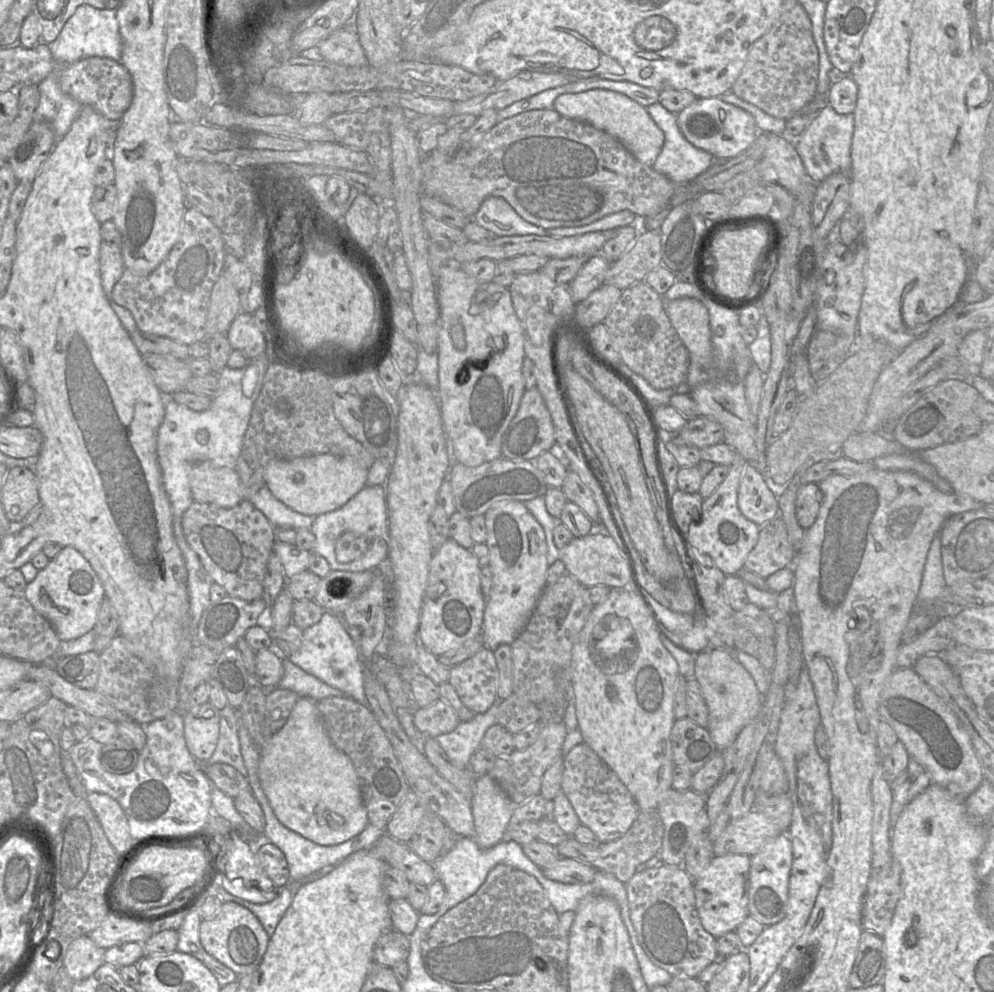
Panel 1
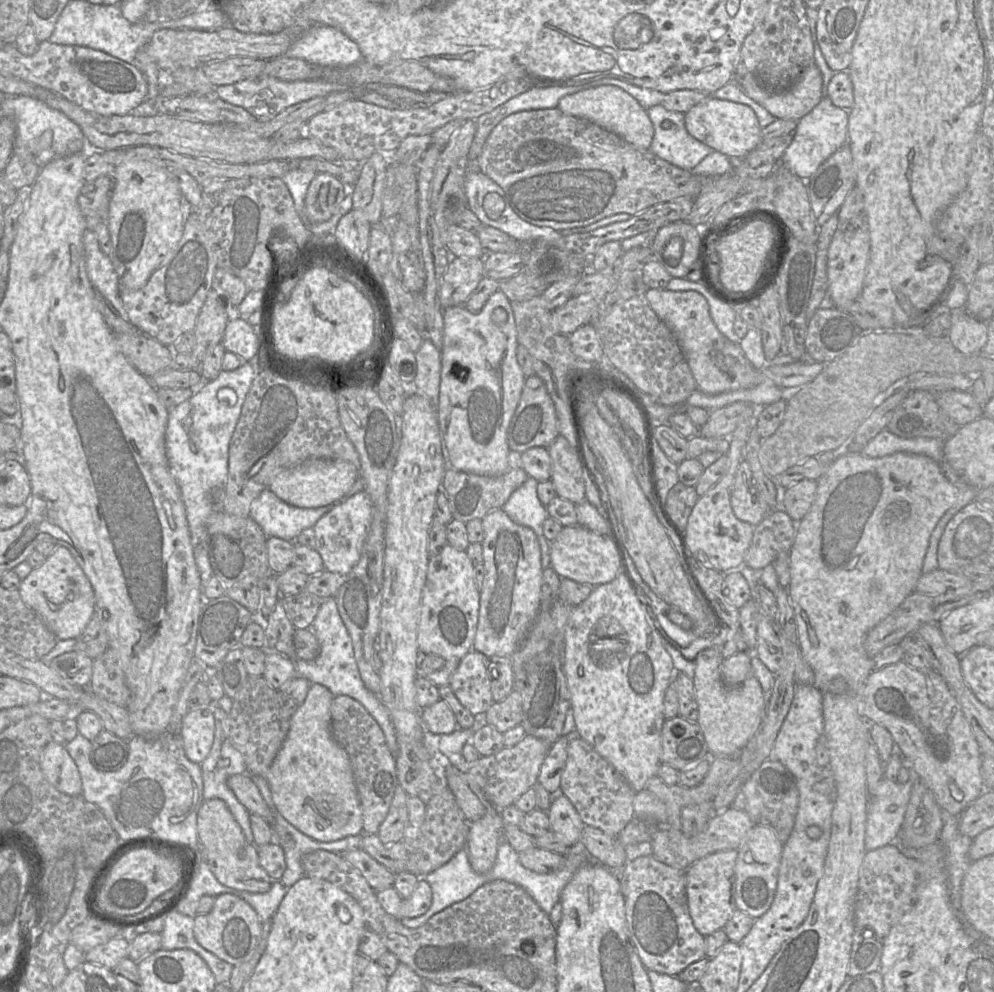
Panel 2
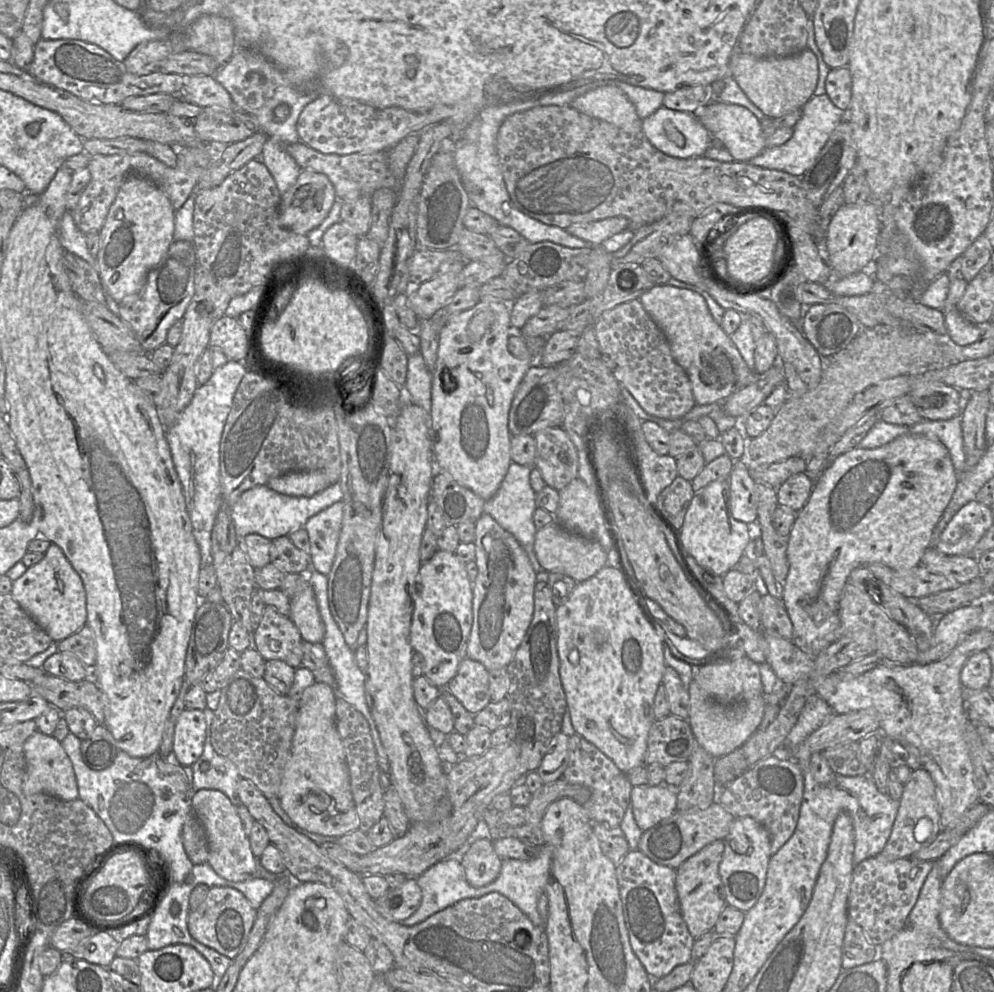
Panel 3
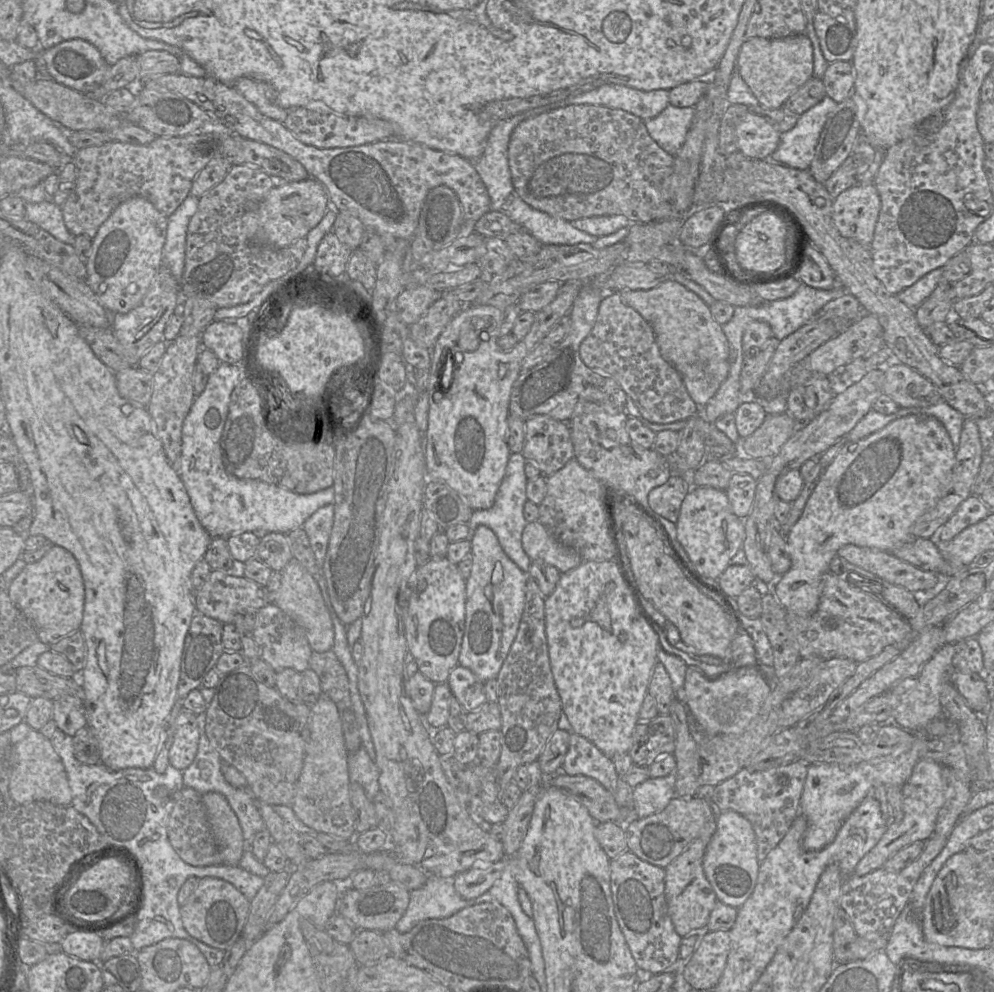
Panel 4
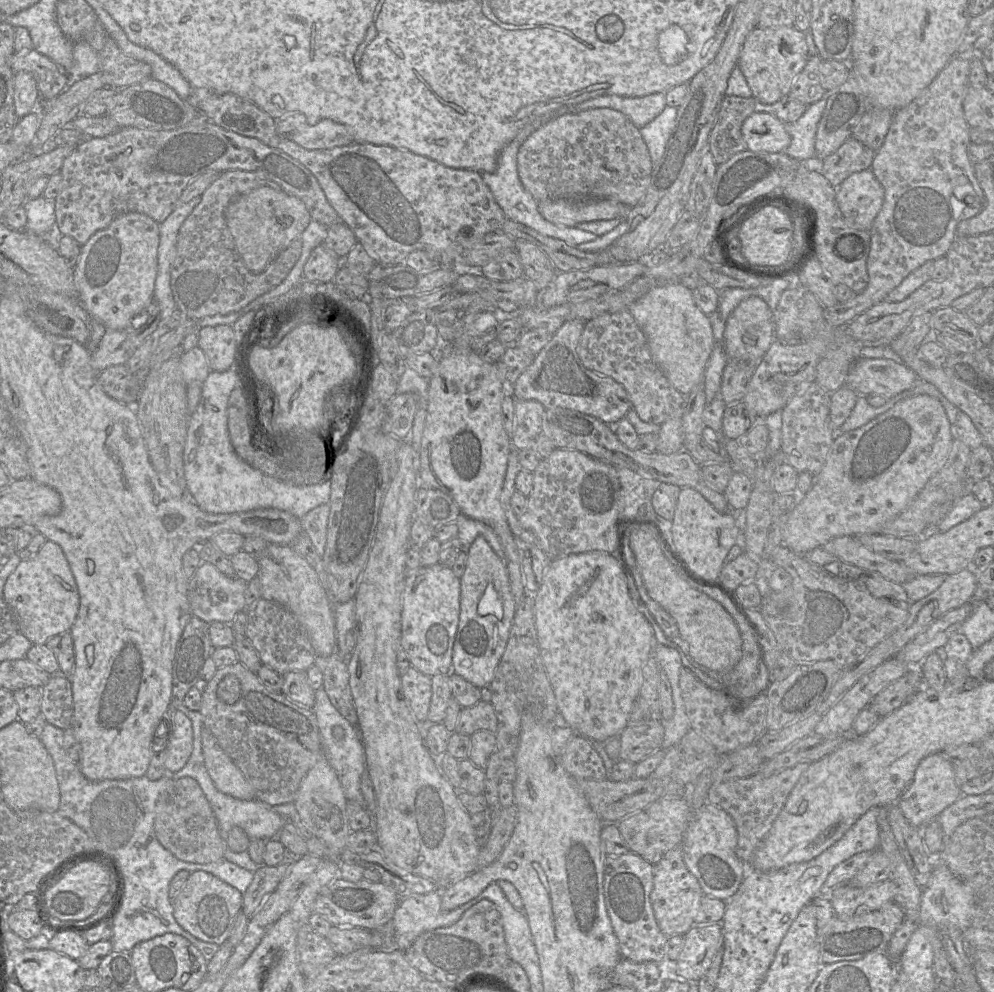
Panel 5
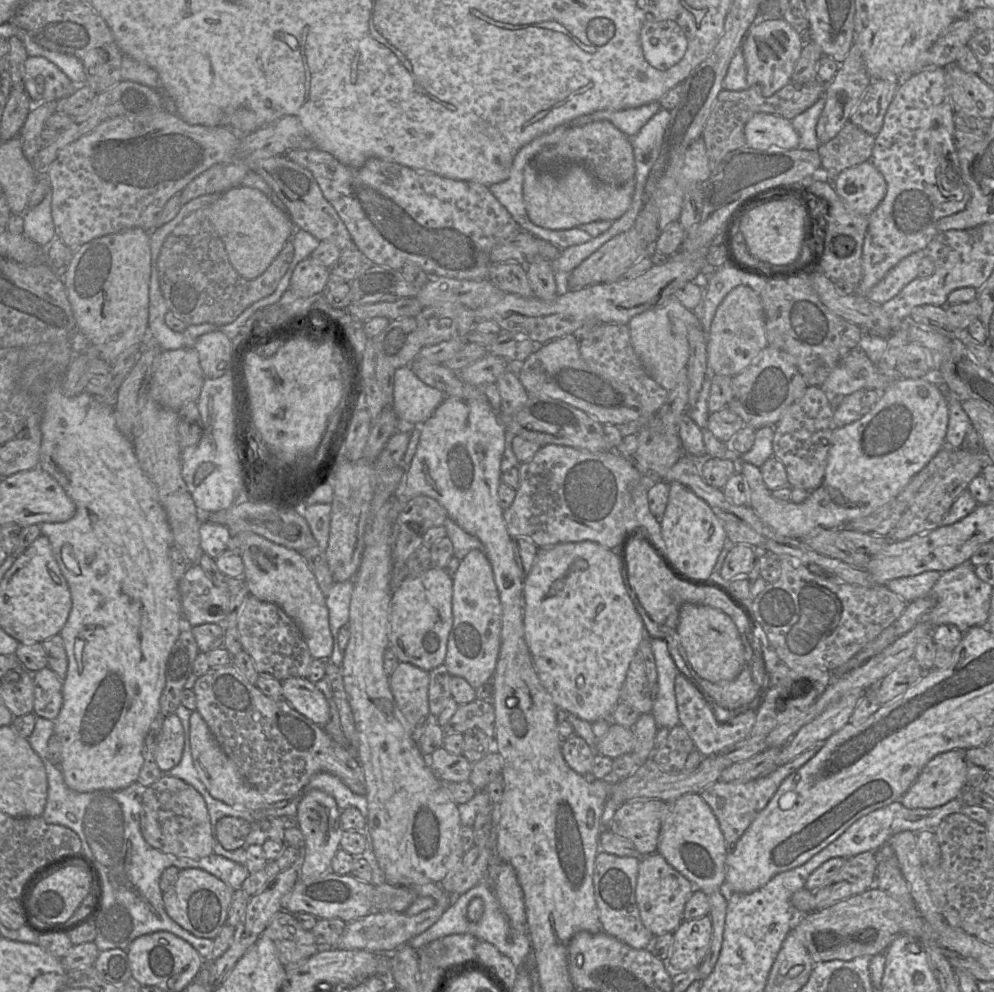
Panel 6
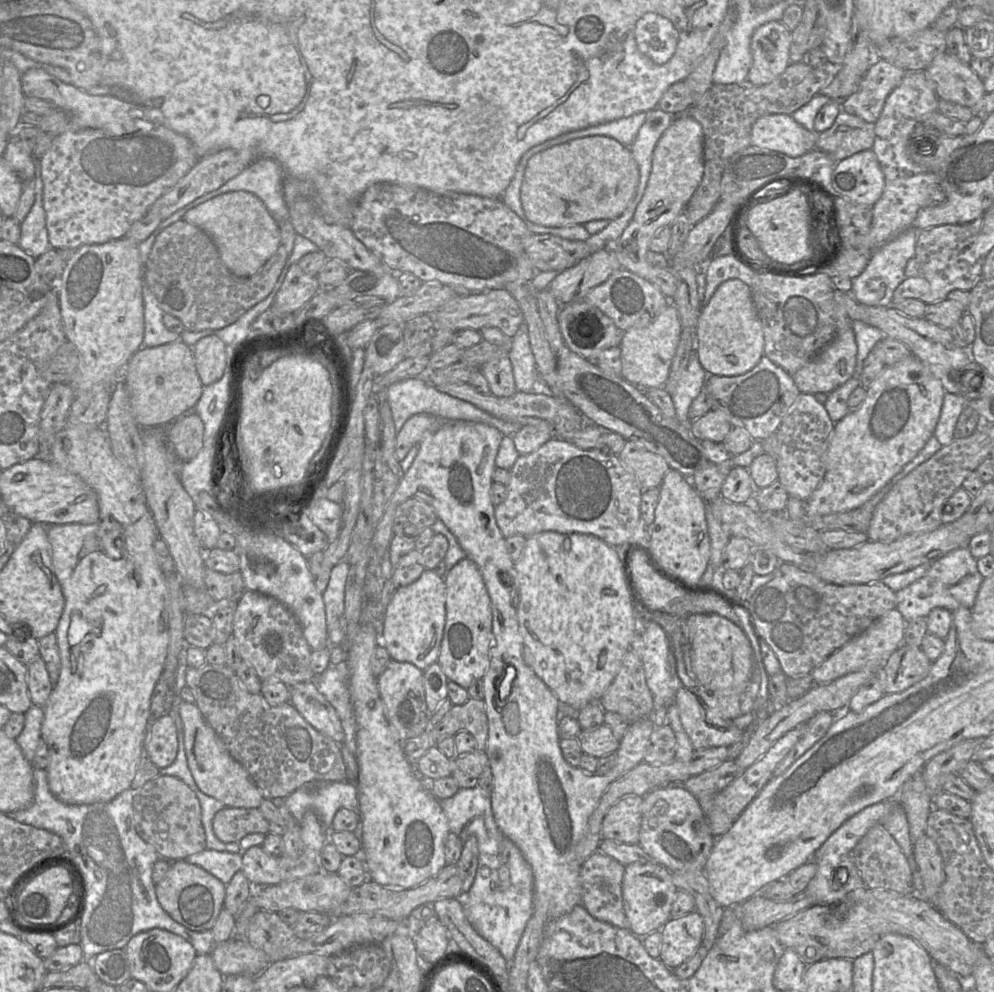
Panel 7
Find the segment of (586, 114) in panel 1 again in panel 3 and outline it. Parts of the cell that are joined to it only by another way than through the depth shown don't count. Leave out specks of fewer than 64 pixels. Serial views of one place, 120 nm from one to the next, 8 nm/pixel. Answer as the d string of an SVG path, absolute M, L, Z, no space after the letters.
M614 85L600 86L575 98L570 107L591 117L607 121L630 134L642 131L642 119L632 102Z

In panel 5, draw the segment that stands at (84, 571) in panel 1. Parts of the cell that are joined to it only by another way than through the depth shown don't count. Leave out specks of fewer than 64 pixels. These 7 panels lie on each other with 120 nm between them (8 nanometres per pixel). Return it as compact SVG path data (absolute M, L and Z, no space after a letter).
M49 540L44 543L35 557L21 560L5 583L3 598L15 617L19 632L33 645L45 644L53 636L70 632L80 606L78 587L65 554L58 544Z

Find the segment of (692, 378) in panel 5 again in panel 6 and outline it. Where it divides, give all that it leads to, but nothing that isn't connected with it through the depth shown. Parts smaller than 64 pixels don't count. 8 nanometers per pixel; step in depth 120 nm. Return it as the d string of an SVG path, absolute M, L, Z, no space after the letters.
M674 296L663 306L634 316L627 324L632 346L643 368L667 391L675 388L680 372L686 370L689 359L687 335L692 324L699 324L697 313L685 308Z

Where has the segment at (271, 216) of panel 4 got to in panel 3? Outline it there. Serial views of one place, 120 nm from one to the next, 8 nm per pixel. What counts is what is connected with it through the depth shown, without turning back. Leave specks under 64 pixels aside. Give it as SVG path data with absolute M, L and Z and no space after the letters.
M302 170L295 184L281 195L278 207L280 226L298 234L307 234L328 216L336 199L335 188L326 175Z

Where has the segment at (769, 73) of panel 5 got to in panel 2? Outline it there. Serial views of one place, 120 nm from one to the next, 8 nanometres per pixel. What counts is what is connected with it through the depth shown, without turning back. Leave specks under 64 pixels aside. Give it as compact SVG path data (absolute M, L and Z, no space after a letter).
M816 63L806 67L796 81L785 90L768 89L753 74L746 74L736 82L748 97L776 119L798 121L812 111L823 98L823 80Z

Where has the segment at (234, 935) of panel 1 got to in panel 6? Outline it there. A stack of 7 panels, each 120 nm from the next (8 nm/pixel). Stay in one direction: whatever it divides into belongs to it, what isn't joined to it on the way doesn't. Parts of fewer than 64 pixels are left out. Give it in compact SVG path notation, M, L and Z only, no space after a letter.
M199 869L180 870L175 884L162 893L167 915L196 937L214 939L227 923L228 910L235 890L214 875Z

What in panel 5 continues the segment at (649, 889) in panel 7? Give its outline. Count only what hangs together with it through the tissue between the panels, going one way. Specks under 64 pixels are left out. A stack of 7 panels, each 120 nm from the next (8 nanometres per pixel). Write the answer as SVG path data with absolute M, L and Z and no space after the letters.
M681 846L667 852L653 865L653 883L650 901L660 930L667 937L684 935L695 925L701 899L705 894L696 877L686 867Z

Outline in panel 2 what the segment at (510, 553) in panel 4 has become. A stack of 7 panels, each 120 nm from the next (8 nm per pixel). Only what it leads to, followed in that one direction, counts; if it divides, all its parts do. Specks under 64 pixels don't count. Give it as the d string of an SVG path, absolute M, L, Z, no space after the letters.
M530 476L517 488L502 506L502 510L516 524L533 530L537 536L542 568L551 567L549 541L543 535L543 522L549 516L537 495L538 481Z

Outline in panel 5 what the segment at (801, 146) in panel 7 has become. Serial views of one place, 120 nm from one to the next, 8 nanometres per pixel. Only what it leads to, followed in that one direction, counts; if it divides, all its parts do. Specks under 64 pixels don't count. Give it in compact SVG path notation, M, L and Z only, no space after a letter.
M766 112L749 115L742 124L741 133L747 149L756 153L784 152L791 142L787 125Z

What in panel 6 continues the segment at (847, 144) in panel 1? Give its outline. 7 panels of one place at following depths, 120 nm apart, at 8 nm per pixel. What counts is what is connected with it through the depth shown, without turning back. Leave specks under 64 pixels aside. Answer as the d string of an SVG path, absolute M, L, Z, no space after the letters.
M822 95L812 106L791 120L799 136L798 149L817 151L820 142L816 135L816 125L825 102L826 98Z

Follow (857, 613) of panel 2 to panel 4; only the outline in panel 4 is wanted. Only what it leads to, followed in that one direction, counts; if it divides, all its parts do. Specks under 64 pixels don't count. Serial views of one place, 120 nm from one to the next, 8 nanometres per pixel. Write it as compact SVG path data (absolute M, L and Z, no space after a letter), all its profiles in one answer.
M918 415L904 416L902 418L899 418L897 420L889 423L887 426L885 426L881 430L876 431L876 432L872 433L871 435L867 436L866 438L863 438L863 439L861 439L857 442L850 442L850 441L847 440L847 442L843 445L843 447L841 448L841 450L839 451L837 456L831 462L831 464L827 467L824 474L820 478L818 484L816 485L816 487L814 488L812 493L810 494L800 518L796 521L796 523L791 527L791 529L788 531L788 533L785 536L786 537L786 543L787 543L787 552L789 553L790 559L791 559L791 567L785 574L783 574L782 576L778 576L778 578L776 579L776 581L774 582L774 584L772 586L773 593L775 594L778 601L785 607L785 609L787 611L792 611L792 612L794 612L794 613L796 613L800 616L810 615L813 612L815 612L817 607L818 607L819 599L820 599L821 592L822 592L822 576L828 571L829 564L830 564L831 560L837 555L837 551L842 546L844 546L846 544L854 544L854 545L859 546L859 547L867 547L867 548L877 549L877 550L881 550L881 551L892 552L896 548L901 547L904 544L906 544L907 542L909 542L910 540L912 540L913 537L912 537L912 534L911 534L911 527L913 526L913 524L916 522L916 520L920 516L922 516L925 512L927 512L929 509L931 509L936 504L936 502L946 492L947 486L950 484L950 481L951 481L952 469L953 469L953 467L955 465L955 461L956 461L955 456L956 456L956 449L955 449L951 439L950 439L950 436L949 436L946 428L944 427L944 425L937 418L935 418L933 416L918 416Z

